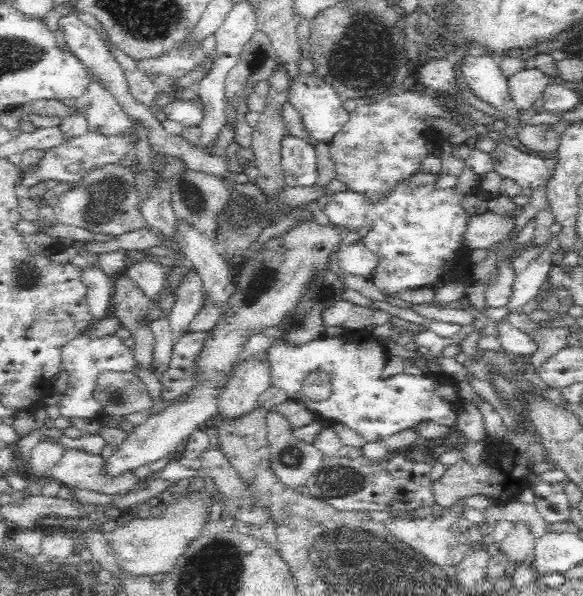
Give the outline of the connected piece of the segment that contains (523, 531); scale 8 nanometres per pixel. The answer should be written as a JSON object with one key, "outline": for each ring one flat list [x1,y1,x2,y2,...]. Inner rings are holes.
{"outline":[[517,521,512,531,497,544,501,553,510,565,532,565,535,558,535,540,526,522]]}

